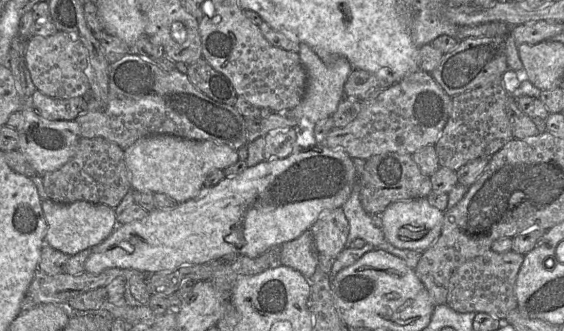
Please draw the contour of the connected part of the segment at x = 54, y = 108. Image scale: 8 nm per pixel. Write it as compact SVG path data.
M39 90L31 96L35 110L45 119L70 121L75 120L86 109L87 98L84 96L68 99L49 97Z

